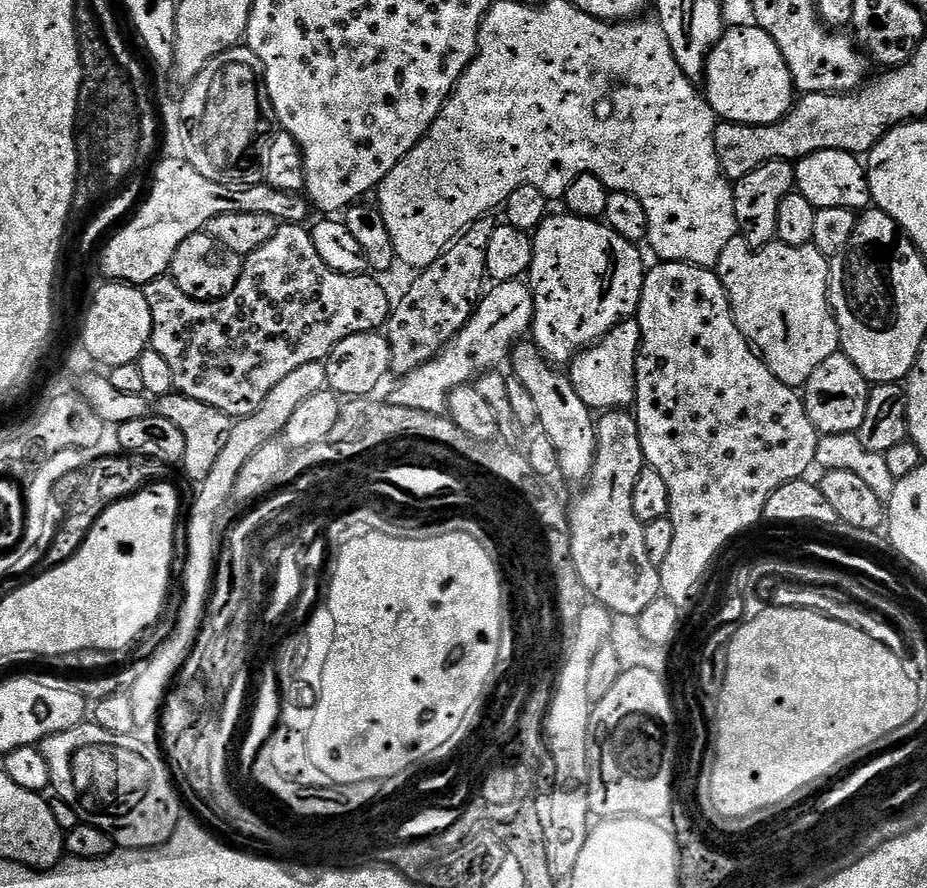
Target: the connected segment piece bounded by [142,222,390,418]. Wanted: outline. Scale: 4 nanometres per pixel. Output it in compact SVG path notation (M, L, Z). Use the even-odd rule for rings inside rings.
M277 223L271 238L262 242L262 246L258 246L258 250L254 250L250 255L243 257L243 261L244 269L234 286L234 290L230 290L230 294L226 294L221 300L192 300L186 294L182 294L180 287L170 278L152 280L149 284L143 285L142 288L146 302L150 306L150 318L152 319L152 342L150 346L154 350L158 350L158 354L162 354L162 358L166 358L167 364L170 365L170 370L174 373L176 392L186 398L194 398L194 402L206 402L206 406L214 406L214 410L222 410L222 414L226 414L230 418L254 414L254 410L258 410L258 406L262 406L262 398L266 398L266 394L270 394L270 390L274 390L274 386L278 386L278 382L282 382L282 378L286 378L286 374L298 370L298 366L306 366L306 362L327 360L332 347L338 342L342 342L342 338L346 338L350 334L375 332L383 329L388 323L390 300L388 304L388 296L384 293L383 286L378 281L371 280L371 278L376 278L368 274L351 276L330 270L330 266L326 266L322 262L322 258L318 258L318 250L314 250L312 245L311 231L304 224Z

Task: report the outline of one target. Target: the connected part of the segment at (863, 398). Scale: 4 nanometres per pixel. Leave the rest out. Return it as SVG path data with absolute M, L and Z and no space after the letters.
M843 350L830 354L814 374L810 374L802 389L806 418L815 426L817 433L825 436L859 433L862 422L866 422L866 406L870 385L868 379L846 358Z

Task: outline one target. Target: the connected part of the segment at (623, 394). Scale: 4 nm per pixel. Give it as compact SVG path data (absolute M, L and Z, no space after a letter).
M634 318L616 324L603 338L576 355L570 365L574 394L593 410L624 410L636 402L636 363L640 353L640 327Z

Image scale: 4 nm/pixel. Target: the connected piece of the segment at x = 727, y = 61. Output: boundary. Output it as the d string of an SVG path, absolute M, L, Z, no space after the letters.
M752 22L741 28L729 27L714 50L710 50L702 92L717 117L729 124L778 122L791 110L798 96L786 58L782 58L782 50L778 50L778 42Z

